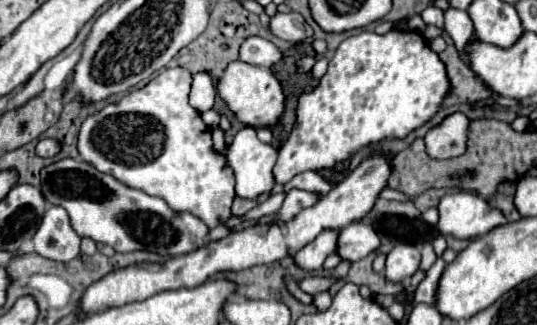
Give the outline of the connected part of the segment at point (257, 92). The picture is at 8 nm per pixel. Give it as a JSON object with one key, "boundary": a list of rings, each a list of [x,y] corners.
{"boundary":[[[240,60],[230,62],[224,70],[224,74],[218,78],[216,90],[218,90],[220,98],[226,102],[226,106],[234,112],[234,116],[240,122],[254,126],[254,128],[274,126],[284,112],[284,94],[282,94],[280,82],[274,78],[270,68],[252,66],[252,64],[240,62]]]}

